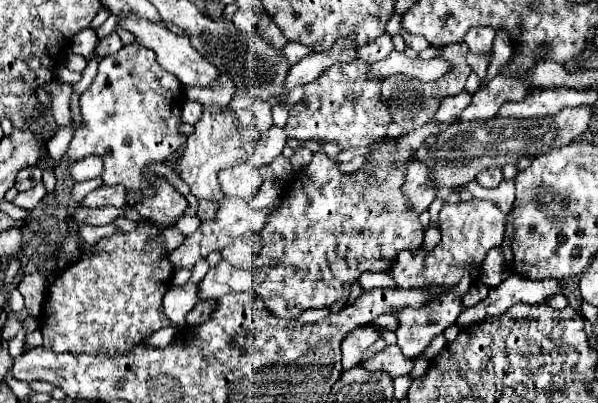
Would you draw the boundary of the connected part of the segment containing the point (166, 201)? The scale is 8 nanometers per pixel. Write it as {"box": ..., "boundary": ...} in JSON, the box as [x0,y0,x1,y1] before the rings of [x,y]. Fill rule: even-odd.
{"box":[136,179,188,225],"boundary":[[[150,179],[150,183],[156,187],[156,197],[152,197],[152,199],[144,197],[144,201],[136,205],[136,211],[144,219],[152,219],[152,221],[164,223],[164,225],[174,225],[188,207],[184,195],[180,195],[164,179],[156,179],[156,181]]]}

